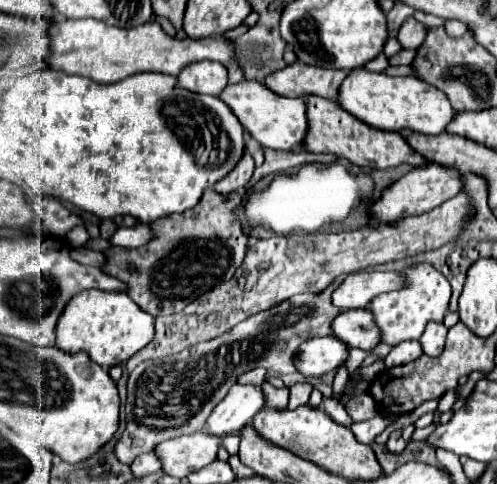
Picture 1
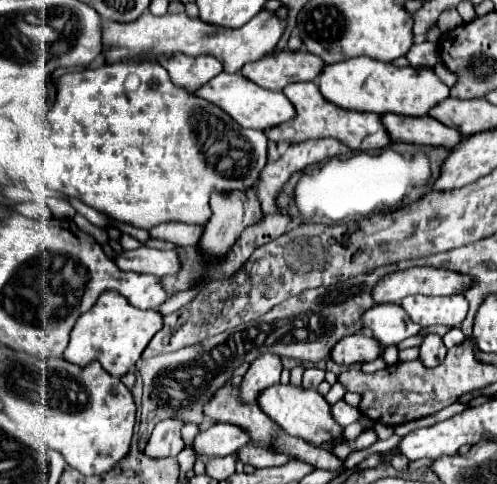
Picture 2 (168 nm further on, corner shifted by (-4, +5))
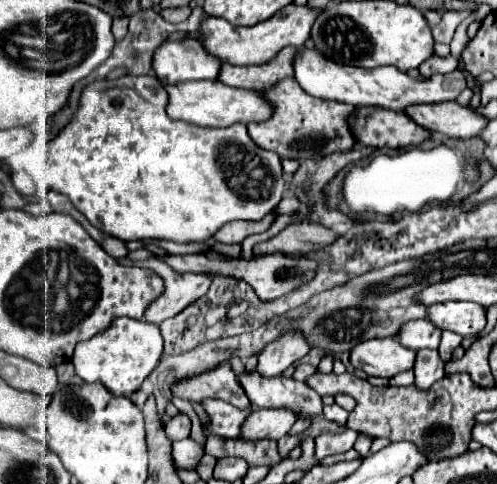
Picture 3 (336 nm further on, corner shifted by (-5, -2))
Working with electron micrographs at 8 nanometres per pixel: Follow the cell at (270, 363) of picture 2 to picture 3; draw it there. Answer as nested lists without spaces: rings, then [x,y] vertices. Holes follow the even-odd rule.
[[[297,334],[281,336],[281,340],[275,340],[265,348],[265,352],[259,354],[257,372],[261,376],[281,376],[283,370],[287,370],[291,364],[301,360],[309,352],[309,344],[301,340]]]

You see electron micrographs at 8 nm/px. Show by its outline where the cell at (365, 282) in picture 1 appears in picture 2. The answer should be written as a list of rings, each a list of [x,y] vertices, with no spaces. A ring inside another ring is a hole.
[[[412,267],[384,277],[374,287],[374,301],[396,303],[408,295],[462,295],[474,285],[470,275],[436,267]]]

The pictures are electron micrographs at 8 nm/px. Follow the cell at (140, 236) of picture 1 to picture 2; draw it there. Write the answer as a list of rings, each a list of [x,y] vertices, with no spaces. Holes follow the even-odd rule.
[[[170,221],[170,223],[150,229],[150,237],[166,239],[176,245],[188,247],[188,245],[196,245],[200,241],[202,231],[204,231],[202,225],[188,225],[188,223],[180,223],[180,221]]]

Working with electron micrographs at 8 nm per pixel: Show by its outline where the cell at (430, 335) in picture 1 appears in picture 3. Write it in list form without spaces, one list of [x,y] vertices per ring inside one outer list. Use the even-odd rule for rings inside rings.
[[[417,350],[413,370],[415,370],[417,388],[429,390],[433,382],[445,376],[445,360],[439,356],[437,350]]]

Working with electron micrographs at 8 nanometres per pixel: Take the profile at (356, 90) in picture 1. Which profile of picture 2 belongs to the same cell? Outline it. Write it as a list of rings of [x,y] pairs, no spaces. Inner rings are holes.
[[[354,57],[336,65],[324,65],[318,77],[318,89],[326,101],[342,109],[368,111],[378,115],[396,113],[410,117],[428,115],[432,107],[436,107],[450,95],[450,89],[440,81],[440,77],[432,69],[400,69],[392,63],[376,61],[370,57]]]

